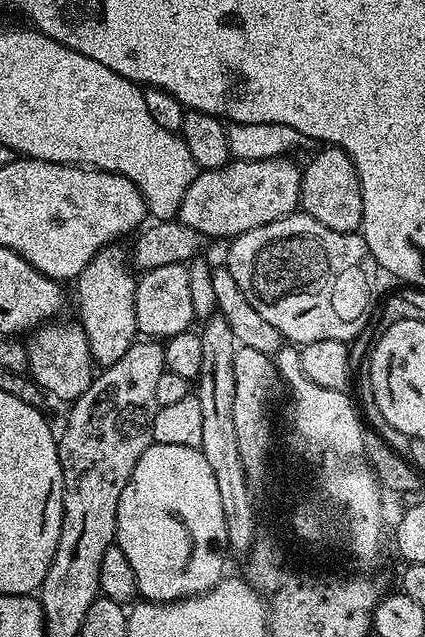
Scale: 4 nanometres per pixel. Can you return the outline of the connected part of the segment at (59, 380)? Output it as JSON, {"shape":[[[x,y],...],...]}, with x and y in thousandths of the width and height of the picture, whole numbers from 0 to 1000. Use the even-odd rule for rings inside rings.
{"shape":[[[111,505],[68,523],[59,535],[71,570],[68,589],[111,623],[129,622],[136,628],[172,631],[193,623],[198,612],[207,612],[207,606],[216,606],[226,573],[212,560],[207,537],[191,509],[167,505],[153,515],[136,507],[146,505]]]}

